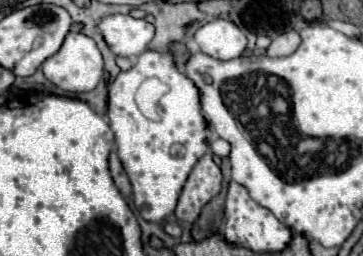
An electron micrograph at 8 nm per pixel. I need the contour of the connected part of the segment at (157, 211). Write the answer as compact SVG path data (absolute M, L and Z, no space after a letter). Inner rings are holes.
M145 50L137 56L137 62L125 70L119 72L119 76L109 84L109 104L107 104L107 116L111 112L111 120L109 126L115 132L115 144L117 144L117 156L131 180L133 186L133 202L135 208L139 210L139 214L149 220L149 222L161 222L165 218L169 218L177 206L177 198L179 192L191 172L191 168L195 166L195 162L209 150L209 138L211 138L211 126L207 124L205 116L201 114L201 92L199 88L193 84L191 78L187 78L187 74L181 74L175 58L171 52L159 52L159 50ZM147 78L159 78L161 82L165 82L169 86L169 94L165 98L165 106L161 108L161 120L149 120L141 114L141 110L135 104L135 92L137 86L147 80Z

